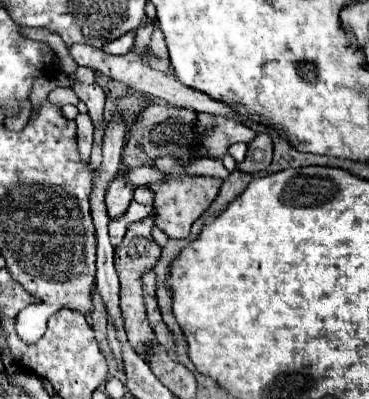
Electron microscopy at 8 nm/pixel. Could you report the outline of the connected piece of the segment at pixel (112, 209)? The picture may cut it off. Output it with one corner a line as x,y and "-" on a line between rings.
123,166
115,174
115,178
111,180
111,184
107,186
107,192
105,192
107,214
111,220
117,220
127,212
127,208
133,200
133,192
135,192
135,186
131,186
127,182
127,166

